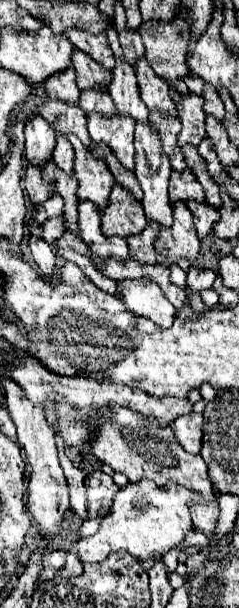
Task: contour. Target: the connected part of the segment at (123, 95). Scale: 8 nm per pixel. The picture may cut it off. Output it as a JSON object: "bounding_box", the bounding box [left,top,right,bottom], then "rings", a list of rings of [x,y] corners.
{"bounding_box":[105,23,149,121],"rings":[[[109,23],[109,29],[105,31],[109,37],[109,45],[115,55],[115,69],[113,69],[113,79],[109,83],[109,93],[115,101],[115,109],[119,115],[131,115],[137,121],[147,121],[149,109],[141,101],[141,95],[137,93],[137,75],[133,65],[129,65],[121,53],[121,45],[117,39],[115,25]]]}

